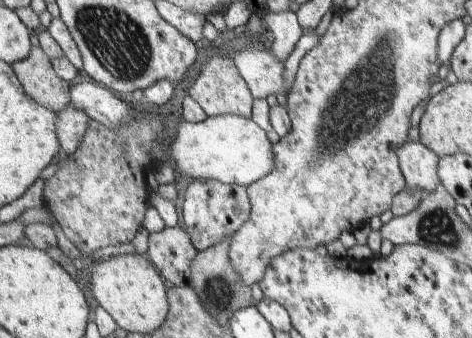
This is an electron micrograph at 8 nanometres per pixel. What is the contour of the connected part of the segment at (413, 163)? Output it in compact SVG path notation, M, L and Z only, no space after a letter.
M405 142L396 151L406 190L432 193L439 184L436 173L438 157L418 142Z

